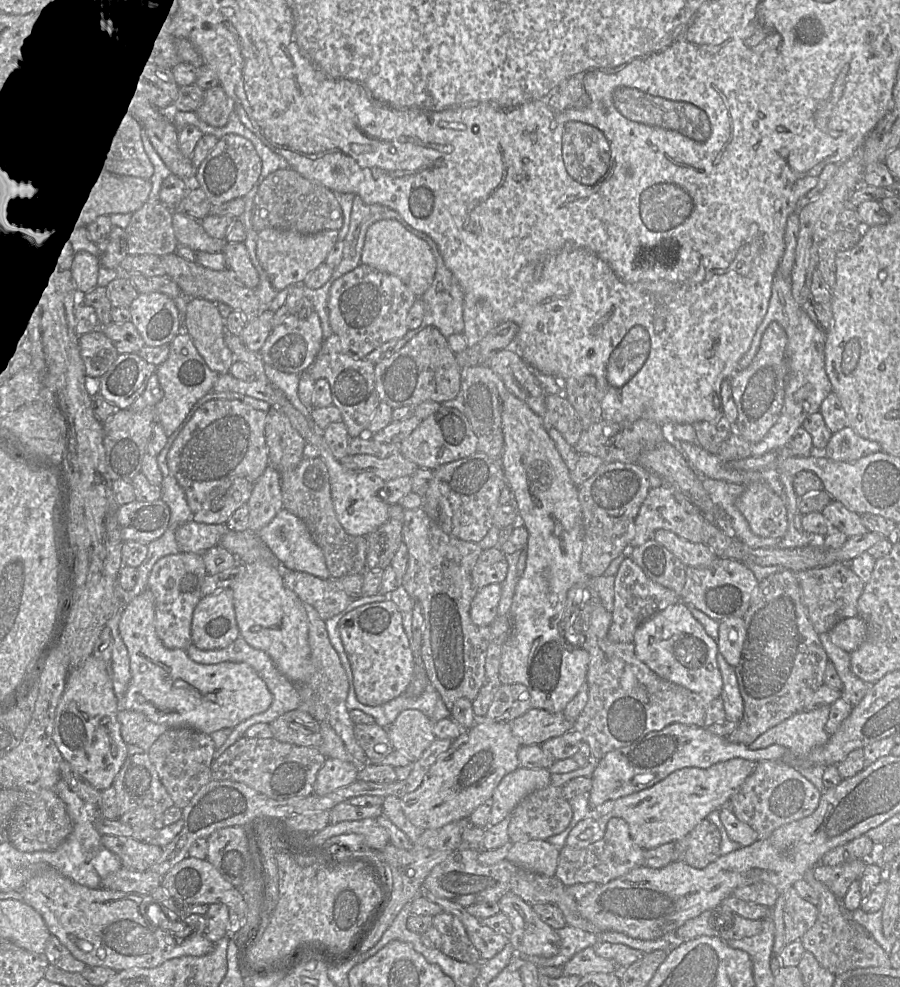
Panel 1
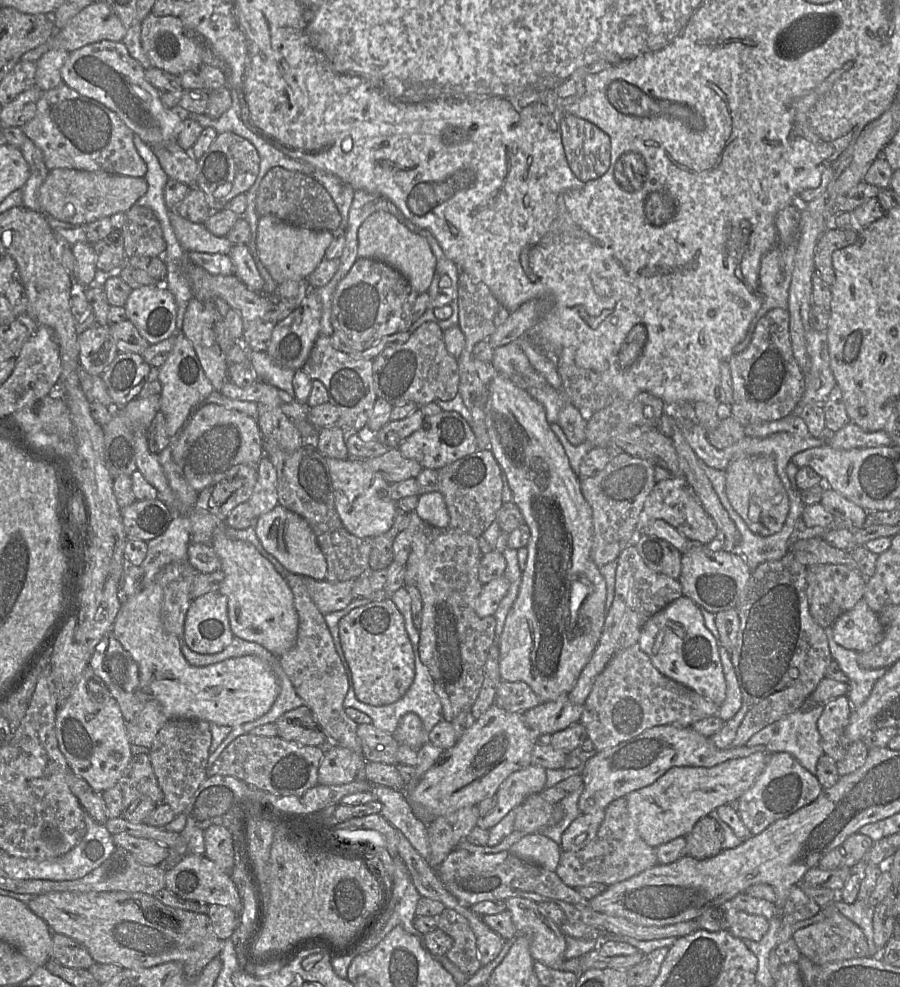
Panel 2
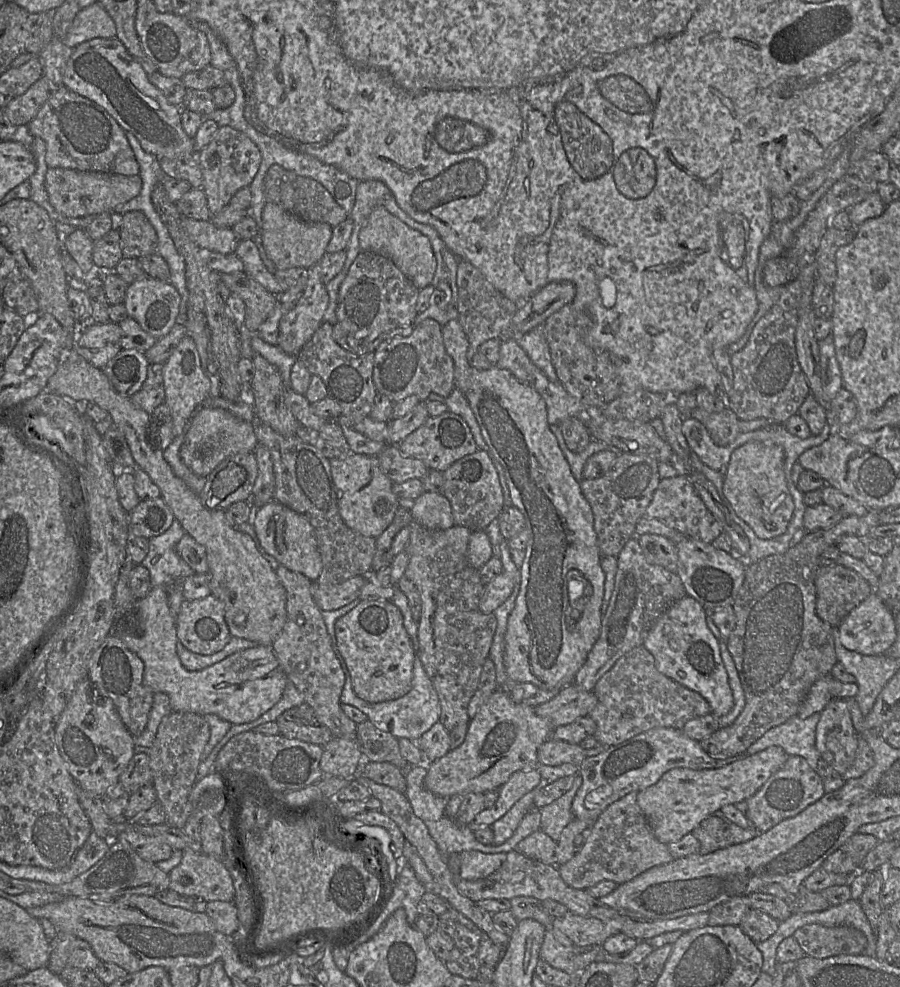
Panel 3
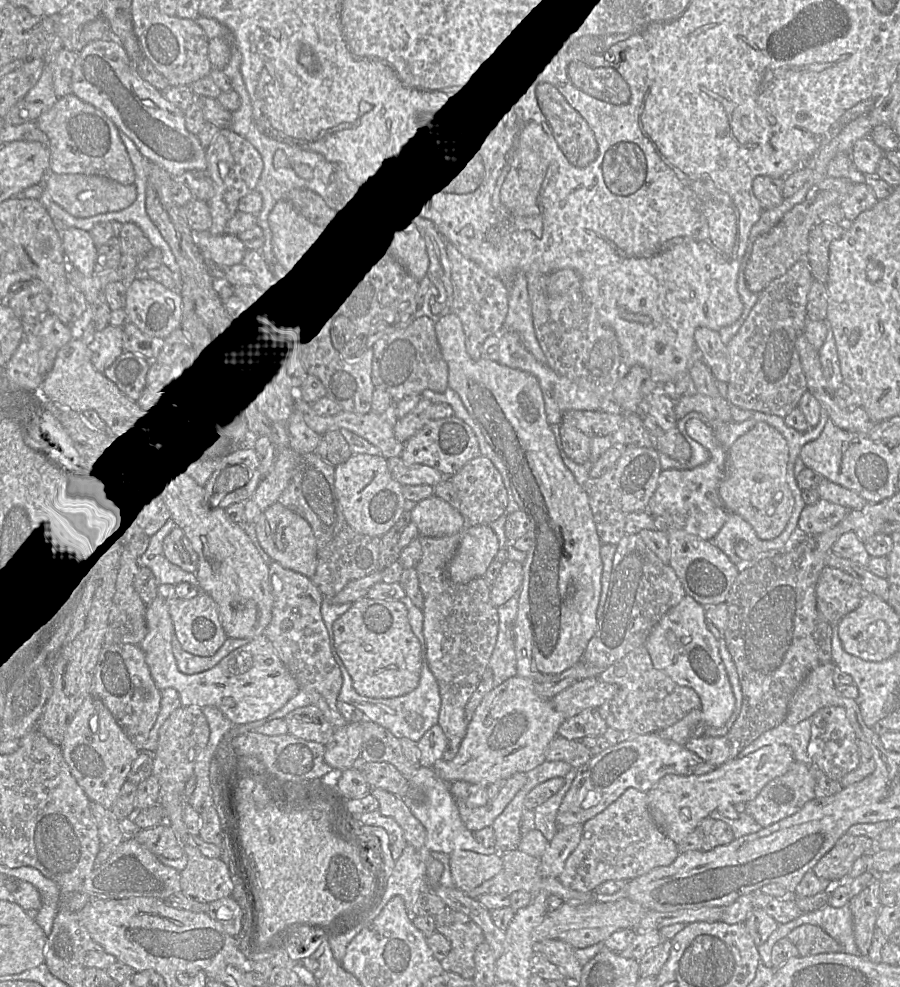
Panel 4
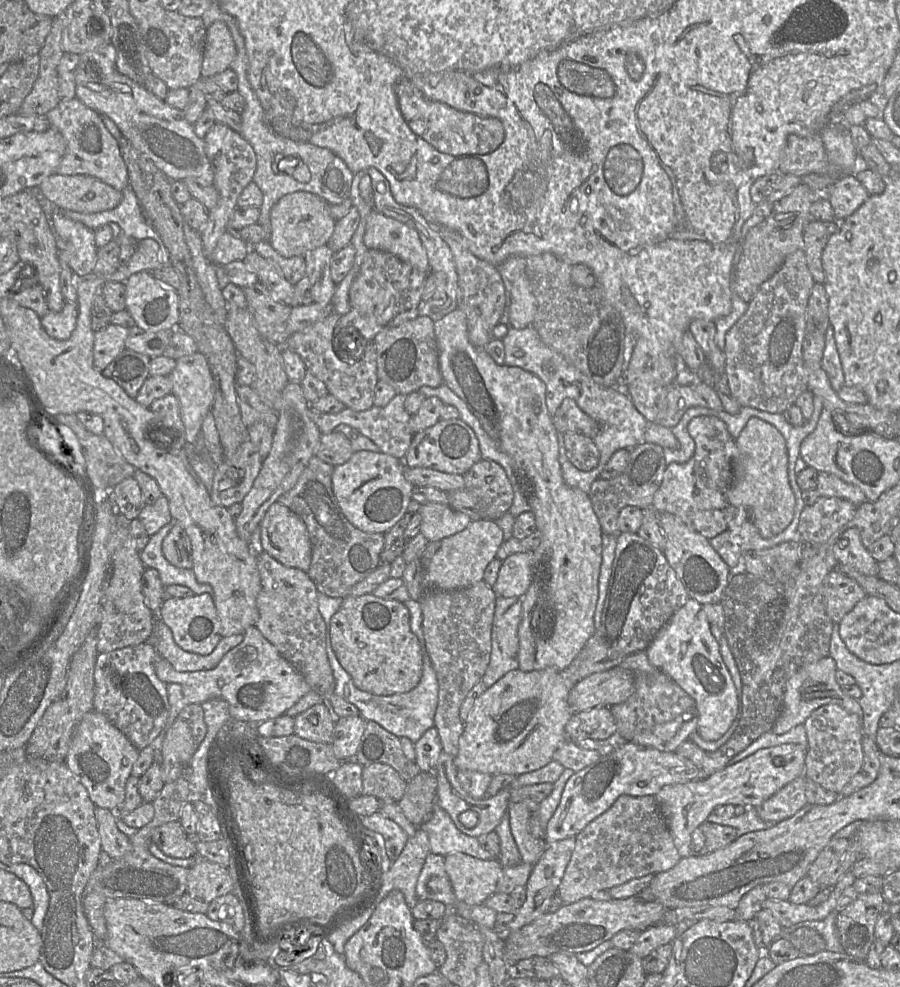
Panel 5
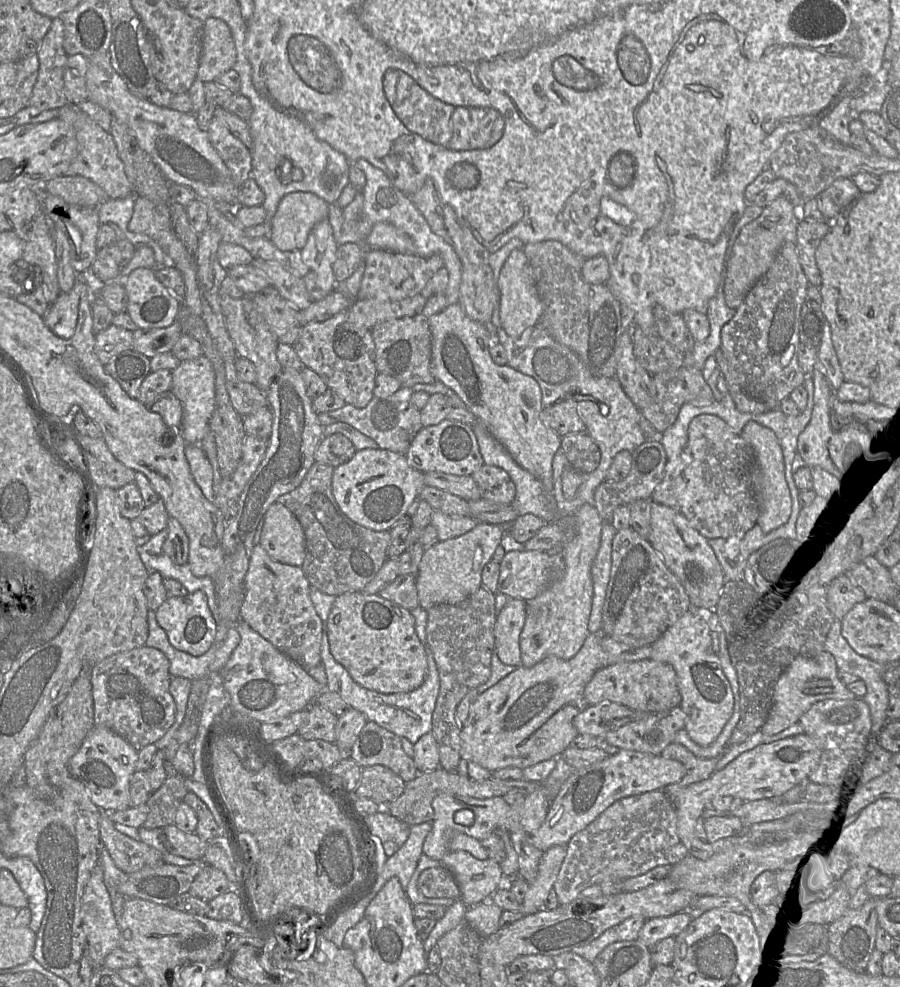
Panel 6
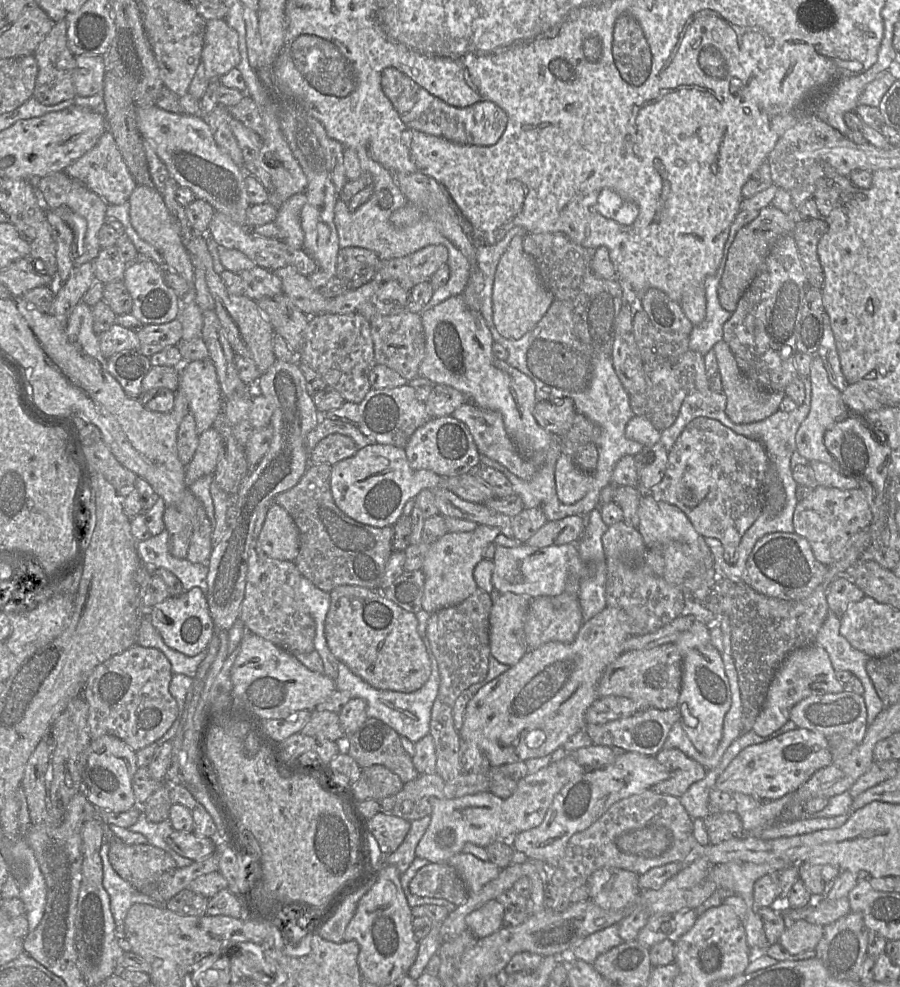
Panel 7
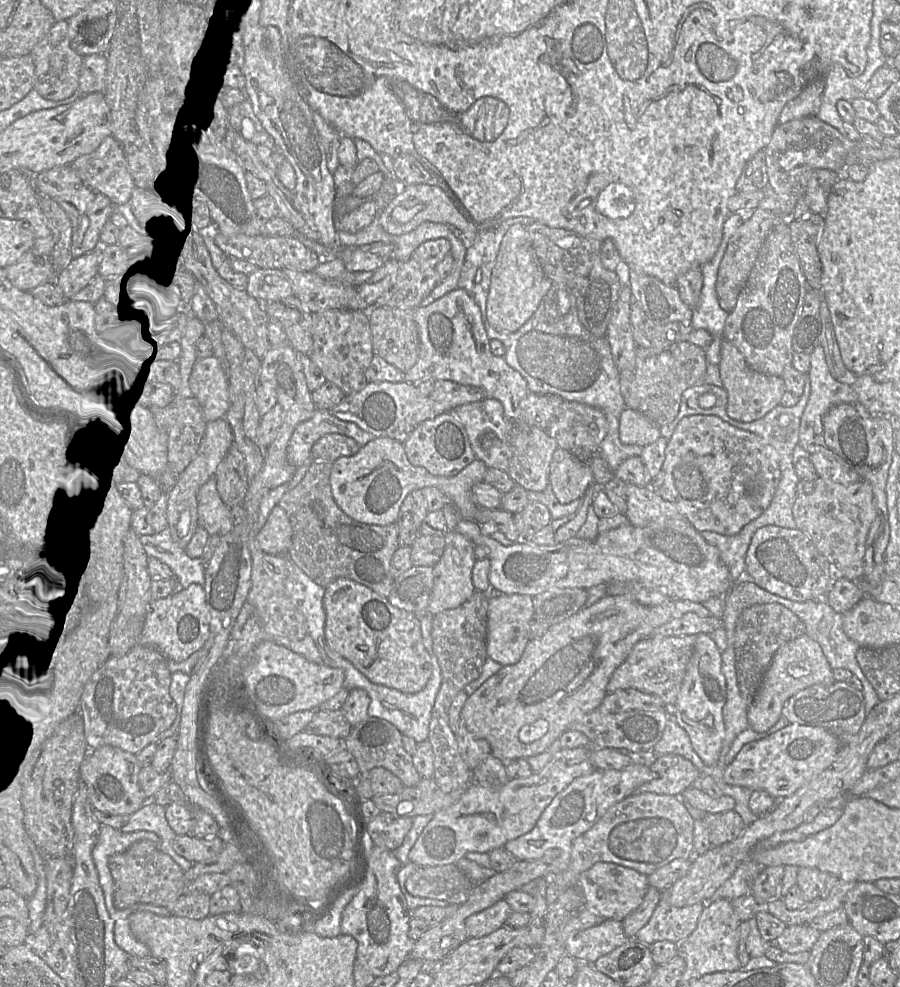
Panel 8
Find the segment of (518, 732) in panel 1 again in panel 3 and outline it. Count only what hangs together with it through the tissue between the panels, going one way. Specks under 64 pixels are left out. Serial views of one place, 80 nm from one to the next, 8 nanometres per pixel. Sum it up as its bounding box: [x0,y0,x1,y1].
[534,683,597,728]

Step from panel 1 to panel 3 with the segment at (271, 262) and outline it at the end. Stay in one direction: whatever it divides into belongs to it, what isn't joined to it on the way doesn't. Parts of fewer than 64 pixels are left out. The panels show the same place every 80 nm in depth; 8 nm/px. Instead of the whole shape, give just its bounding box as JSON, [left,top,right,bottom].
[262,202,332,269]

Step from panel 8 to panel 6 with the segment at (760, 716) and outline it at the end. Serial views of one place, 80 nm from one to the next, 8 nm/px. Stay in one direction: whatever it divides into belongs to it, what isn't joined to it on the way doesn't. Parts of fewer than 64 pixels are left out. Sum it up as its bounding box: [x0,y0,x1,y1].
[761,650,856,735]

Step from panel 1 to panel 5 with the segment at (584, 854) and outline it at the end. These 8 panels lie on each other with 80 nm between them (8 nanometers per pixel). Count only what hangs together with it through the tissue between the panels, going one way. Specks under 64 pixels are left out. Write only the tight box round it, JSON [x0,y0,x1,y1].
[557,795,682,904]

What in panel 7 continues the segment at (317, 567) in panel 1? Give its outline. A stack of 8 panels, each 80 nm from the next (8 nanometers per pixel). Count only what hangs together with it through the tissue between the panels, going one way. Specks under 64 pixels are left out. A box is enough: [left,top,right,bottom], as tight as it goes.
[258,503,299,562]

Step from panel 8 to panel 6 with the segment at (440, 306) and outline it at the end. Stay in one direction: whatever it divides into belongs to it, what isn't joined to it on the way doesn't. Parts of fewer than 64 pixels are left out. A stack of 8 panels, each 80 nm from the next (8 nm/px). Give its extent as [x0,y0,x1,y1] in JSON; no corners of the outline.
[429,302,562,493]

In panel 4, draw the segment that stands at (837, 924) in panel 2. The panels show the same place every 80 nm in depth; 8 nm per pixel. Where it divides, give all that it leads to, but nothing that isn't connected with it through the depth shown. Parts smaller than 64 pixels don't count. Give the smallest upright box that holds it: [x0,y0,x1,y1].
[788,924,842,956]

